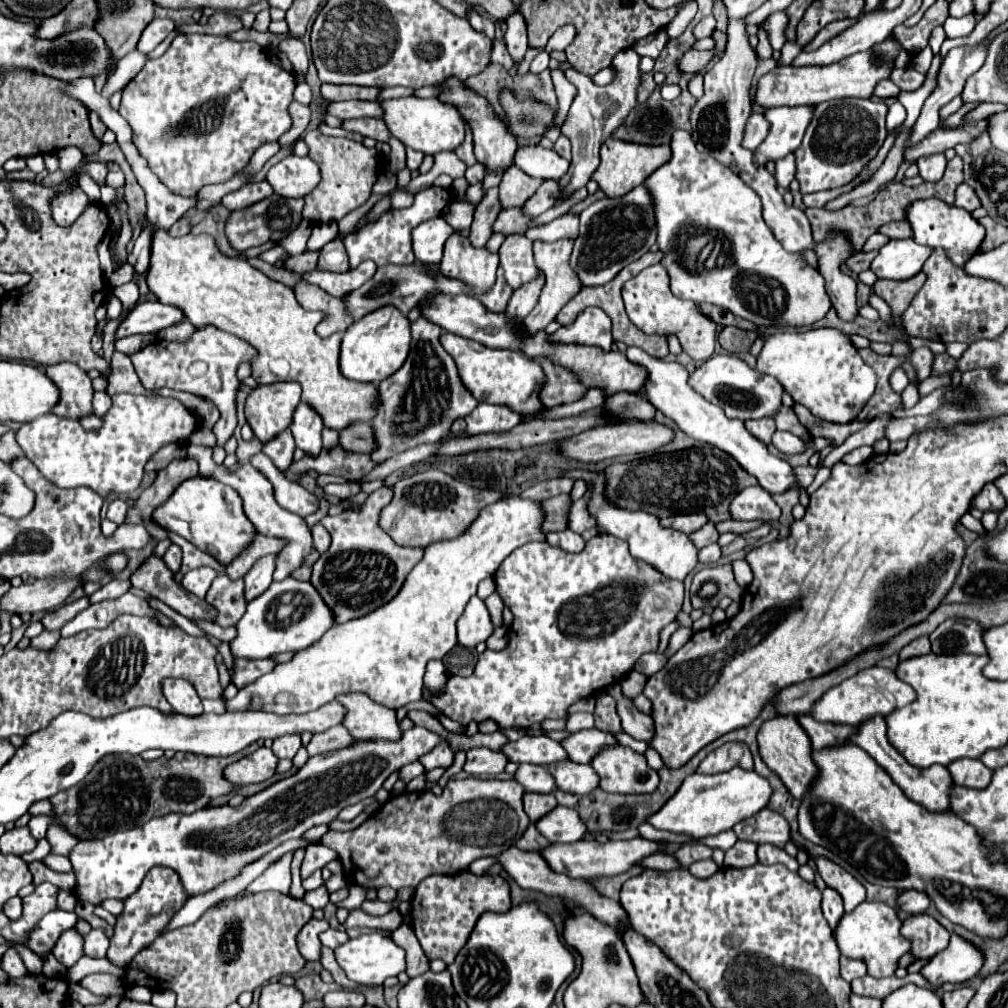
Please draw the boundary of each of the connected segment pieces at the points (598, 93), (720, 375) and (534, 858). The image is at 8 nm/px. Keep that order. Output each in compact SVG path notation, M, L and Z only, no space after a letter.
M626 49L626 53L618 53L612 61L612 67L616 69L616 79L606 87L596 85L592 81L592 77L578 73L576 69L570 69L570 67L566 69L566 79L578 89L578 93L576 93L576 99L562 125L562 133L572 143L572 165L570 165L568 179L560 187L562 193L556 199L556 205L570 199L572 193L578 191L580 187L586 187L594 169L600 163L602 143L614 135L614 131L622 125L622 121L628 117L628 113L638 105L638 87L642 83L642 71L640 71L638 63L640 63L640 55L636 51Z
M712 355L700 367L694 369L688 377L690 387L706 397L710 403L718 407L728 405L728 417L734 419L760 419L760 417L774 417L782 405L782 385L770 377L762 375L756 369L750 369L742 359L736 355Z
M510 847L506 849L506 853L498 855L498 857L482 857L478 861L474 861L470 865L470 873L476 873L476 875L482 875L488 871L488 867L494 863L494 861L500 861L504 865L504 869L516 879L516 883L522 887L522 889L534 889L534 891L540 891L544 895L558 895L558 897L564 897L564 899L570 899L574 901L580 909L584 909L586 913L594 915L598 921L614 927L614 931L620 935L622 929L630 929L630 919L628 919L628 913L622 909L622 905L606 895L602 895L588 879L572 879L572 877L566 877L566 875L560 875L560 873L554 873L550 869L550 865L546 863L546 859L540 855L540 853L530 853L530 851L520 851L518 847Z

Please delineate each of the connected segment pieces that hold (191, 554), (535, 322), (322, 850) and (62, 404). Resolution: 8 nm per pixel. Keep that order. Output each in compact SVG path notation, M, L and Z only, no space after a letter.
M167 531L169 538L172 540L172 543L177 544L182 549L182 565L180 565L180 575L188 573L190 569L196 569L196 567L202 567L202 565L210 565L214 567L218 573L224 573L224 567L214 559L210 557L208 553L200 551L198 547L194 547L192 543L188 543L186 539L178 536L175 533Z
M556 241L556 243L534 243L534 253L536 253L536 263L544 269L546 273L546 285L542 289L542 295L538 299L538 305L530 311L530 315L522 321L522 329L526 335L534 335L540 329L546 329L546 325L556 317L556 313L570 301L582 285L578 285L578 273L570 269L570 253L572 253L572 241Z
M312 843L306 847L306 857L302 863L302 877L308 877L312 871L322 869L328 861L336 859L336 853L322 843Z
M58 363L46 367L46 375L60 389L58 405L54 405L54 413L60 417L78 419L82 415L92 413L92 381L78 365Z

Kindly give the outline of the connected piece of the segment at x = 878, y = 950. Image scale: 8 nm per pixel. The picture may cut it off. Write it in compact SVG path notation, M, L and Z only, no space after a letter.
M864 901L854 909L854 913L842 915L842 921L838 921L838 929L834 929L834 937L844 957L862 959L868 967L868 975L878 979L894 975L898 959L910 949L908 939L904 939L898 929L900 919L894 907L882 902Z

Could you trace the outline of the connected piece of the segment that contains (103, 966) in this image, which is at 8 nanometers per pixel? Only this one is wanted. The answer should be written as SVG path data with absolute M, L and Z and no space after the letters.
M82 955L82 957L74 963L74 967L70 967L70 969L66 971L66 977L68 977L70 983L78 983L78 981L82 981L86 975L98 973L98 971L106 971L106 973L113 974L117 977L122 977L123 975L121 968L112 965L112 963L108 963L106 959L94 959L94 957L90 959L90 957Z

